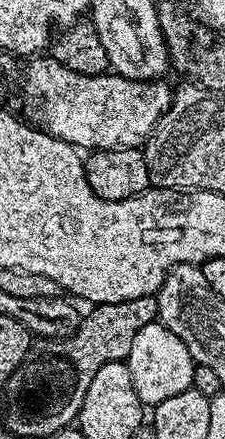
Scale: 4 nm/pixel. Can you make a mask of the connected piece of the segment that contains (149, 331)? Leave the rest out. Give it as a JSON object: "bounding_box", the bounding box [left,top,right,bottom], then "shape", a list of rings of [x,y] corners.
{"bounding_box":[124,322,195,406],"shape":[[[160,322],[144,326],[144,330],[136,334],[124,363],[130,368],[132,386],[136,386],[136,394],[143,406],[164,402],[164,398],[172,398],[172,394],[180,394],[192,386],[195,362],[188,354],[188,346]]]}

